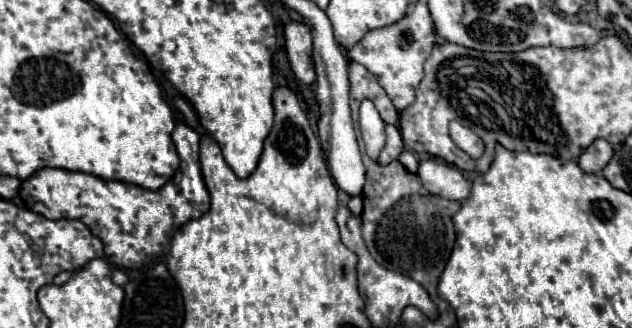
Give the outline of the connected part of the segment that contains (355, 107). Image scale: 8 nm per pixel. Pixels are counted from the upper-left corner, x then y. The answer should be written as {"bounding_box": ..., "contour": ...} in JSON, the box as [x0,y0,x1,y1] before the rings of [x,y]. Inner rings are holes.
{"bounding_box":[349,61,399,129],"contour":[[[351,61],[349,65],[349,81],[351,81],[351,115],[355,121],[355,129],[357,129],[357,117],[359,117],[359,105],[363,99],[371,99],[379,111],[379,115],[383,117],[385,123],[397,123],[399,115],[397,109],[393,107],[393,103],[389,101],[385,89],[377,83],[377,79],[359,63]]]}

